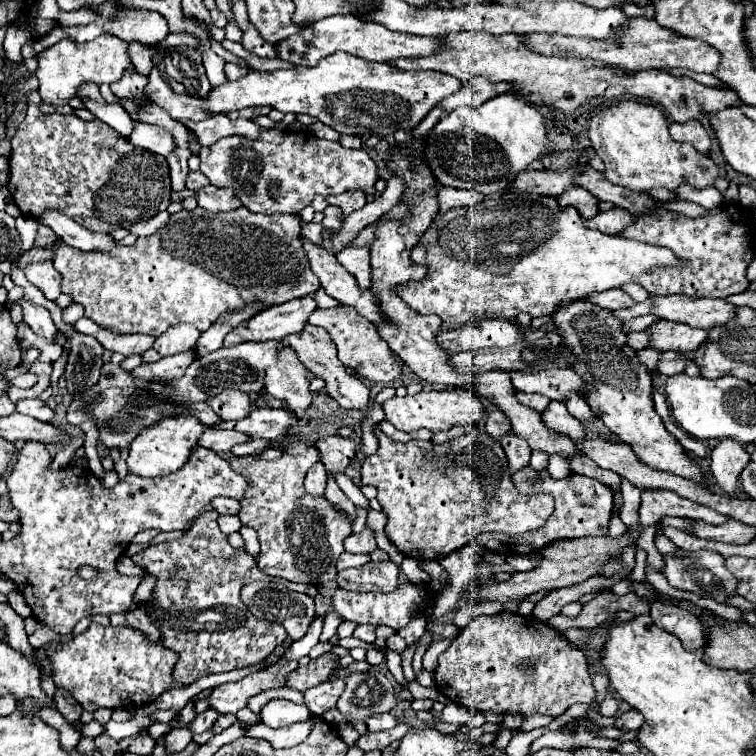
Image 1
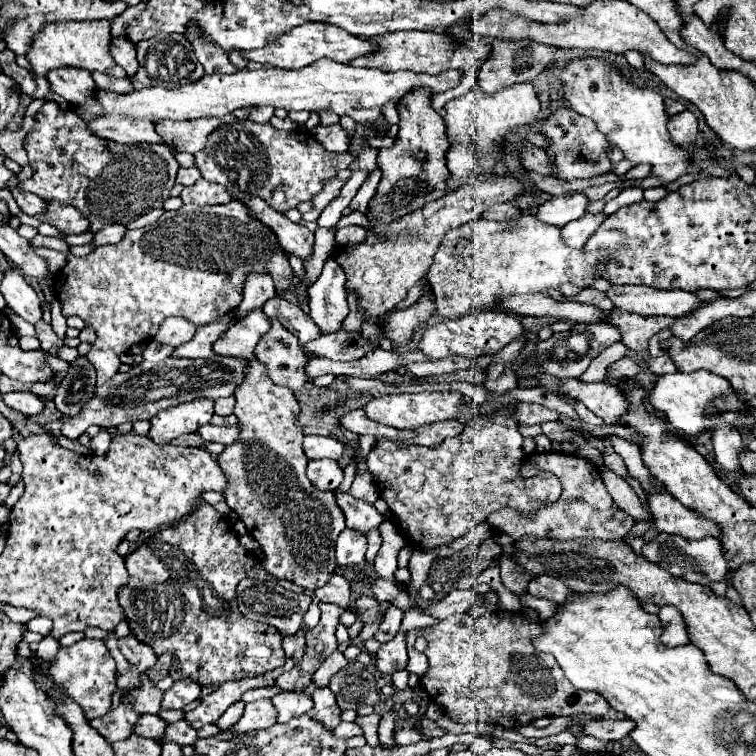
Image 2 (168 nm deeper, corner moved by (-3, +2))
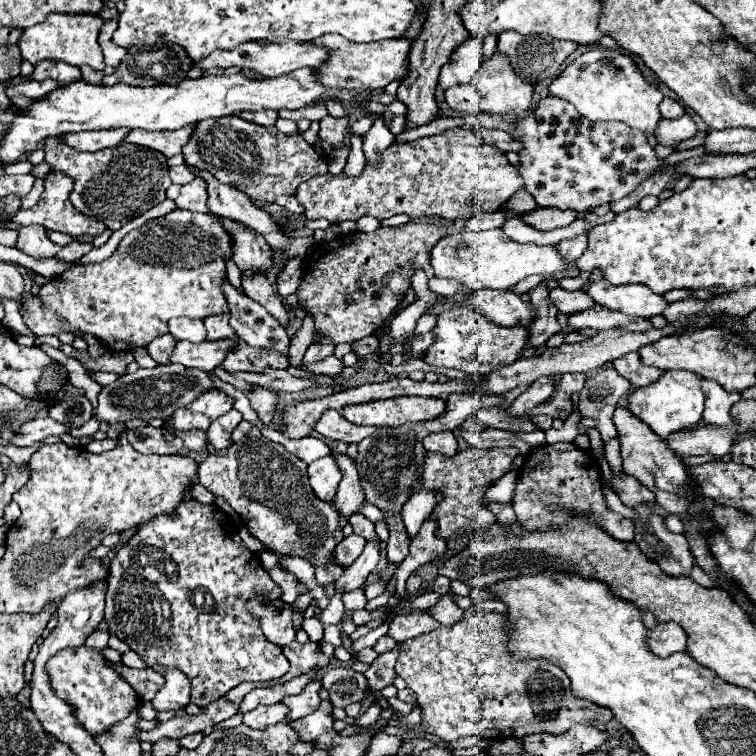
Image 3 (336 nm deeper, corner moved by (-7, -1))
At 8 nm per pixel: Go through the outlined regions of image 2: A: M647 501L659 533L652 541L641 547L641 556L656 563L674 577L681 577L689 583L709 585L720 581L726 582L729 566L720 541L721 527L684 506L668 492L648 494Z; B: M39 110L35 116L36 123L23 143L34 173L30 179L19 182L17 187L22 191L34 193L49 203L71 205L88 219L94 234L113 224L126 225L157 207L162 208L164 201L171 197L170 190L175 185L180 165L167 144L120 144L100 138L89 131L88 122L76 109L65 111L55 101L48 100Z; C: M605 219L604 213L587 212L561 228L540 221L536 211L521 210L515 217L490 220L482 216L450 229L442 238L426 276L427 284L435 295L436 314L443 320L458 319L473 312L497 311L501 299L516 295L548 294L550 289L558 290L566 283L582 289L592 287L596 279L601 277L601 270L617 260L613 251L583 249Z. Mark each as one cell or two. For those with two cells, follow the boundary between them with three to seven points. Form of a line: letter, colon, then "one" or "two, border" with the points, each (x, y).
A: two, border (659, 532), (679, 534), (688, 539), (703, 538), (709, 535), (719, 538)
B: one
C: two, border (561, 228), (561, 238), (567, 244), (582, 248)

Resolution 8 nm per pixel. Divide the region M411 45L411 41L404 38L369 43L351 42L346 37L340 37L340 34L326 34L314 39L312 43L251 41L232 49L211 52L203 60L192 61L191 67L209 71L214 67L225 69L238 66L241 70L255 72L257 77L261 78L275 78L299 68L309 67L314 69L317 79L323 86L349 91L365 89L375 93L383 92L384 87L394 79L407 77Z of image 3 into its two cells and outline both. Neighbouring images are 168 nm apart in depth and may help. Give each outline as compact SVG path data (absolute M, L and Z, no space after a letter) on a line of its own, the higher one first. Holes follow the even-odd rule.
M326 34L314 39L312 45L328 50L328 58L325 59L323 65L313 68L323 86L349 91L365 89L374 93L383 92L384 87L394 79L401 79L408 75L409 53L412 45L408 39L397 38L359 43L340 37L340 34Z
M251 41L235 46L235 48L232 49L211 52L211 54L203 60L192 61L191 67L200 67L203 71L209 71L209 69L214 67L225 69L230 66L238 66L241 70L251 70L255 72L257 77L275 78L282 76L282 74L291 73L293 70L299 68L320 67L327 58L328 50L321 48L321 46L312 45L312 43L295 41L282 41L280 43Z

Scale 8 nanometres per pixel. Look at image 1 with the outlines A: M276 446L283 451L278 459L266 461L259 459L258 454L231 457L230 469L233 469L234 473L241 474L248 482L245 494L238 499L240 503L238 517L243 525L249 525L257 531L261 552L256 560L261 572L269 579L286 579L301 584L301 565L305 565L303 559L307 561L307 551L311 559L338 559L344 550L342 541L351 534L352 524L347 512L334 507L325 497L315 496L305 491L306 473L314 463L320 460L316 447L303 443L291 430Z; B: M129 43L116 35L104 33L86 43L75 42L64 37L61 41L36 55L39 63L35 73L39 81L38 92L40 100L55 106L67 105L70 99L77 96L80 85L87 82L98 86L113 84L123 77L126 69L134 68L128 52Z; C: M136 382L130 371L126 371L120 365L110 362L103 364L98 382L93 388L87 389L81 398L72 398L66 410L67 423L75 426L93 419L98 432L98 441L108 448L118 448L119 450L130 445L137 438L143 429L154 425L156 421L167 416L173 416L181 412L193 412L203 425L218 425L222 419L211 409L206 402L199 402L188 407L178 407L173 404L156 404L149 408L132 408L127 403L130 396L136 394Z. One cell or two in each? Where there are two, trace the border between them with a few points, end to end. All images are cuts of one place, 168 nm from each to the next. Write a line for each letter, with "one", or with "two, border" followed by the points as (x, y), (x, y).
A: one
B: one
C: one

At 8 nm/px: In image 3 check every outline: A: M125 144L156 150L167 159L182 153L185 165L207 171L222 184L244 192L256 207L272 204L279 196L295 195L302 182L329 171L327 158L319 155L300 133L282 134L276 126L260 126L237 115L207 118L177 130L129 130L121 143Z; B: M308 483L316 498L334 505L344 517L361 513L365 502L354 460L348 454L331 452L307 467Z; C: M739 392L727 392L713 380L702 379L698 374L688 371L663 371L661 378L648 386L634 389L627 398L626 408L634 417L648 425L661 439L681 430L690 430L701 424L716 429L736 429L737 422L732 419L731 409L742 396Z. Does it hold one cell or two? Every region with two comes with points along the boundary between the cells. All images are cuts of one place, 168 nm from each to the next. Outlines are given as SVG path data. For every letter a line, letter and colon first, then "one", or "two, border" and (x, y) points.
A: two, border (195, 125), (181, 149), (182, 152)
B: two, border (330, 456), (335, 460), (341, 474), (334, 494), (333, 504)
C: two, border (702, 379), (700, 383), (704, 399), (702, 423)

